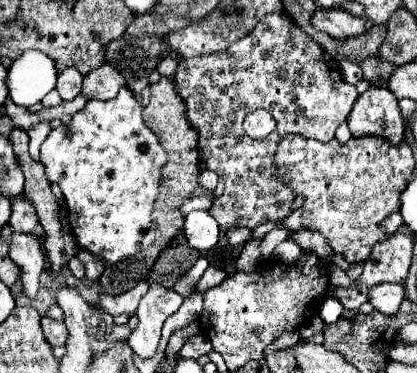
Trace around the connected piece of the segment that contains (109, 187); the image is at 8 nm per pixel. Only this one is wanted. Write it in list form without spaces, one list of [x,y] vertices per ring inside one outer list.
[[[123,87],[115,99],[87,101],[87,105],[73,115],[69,125],[53,129],[41,145],[41,163],[45,165],[49,181],[61,187],[77,243],[105,265],[133,257],[155,241],[151,213],[155,209],[155,197],[159,195],[161,169],[167,161],[167,153],[161,147],[157,135],[143,123],[141,111],[143,105],[135,99],[129,87]]]

